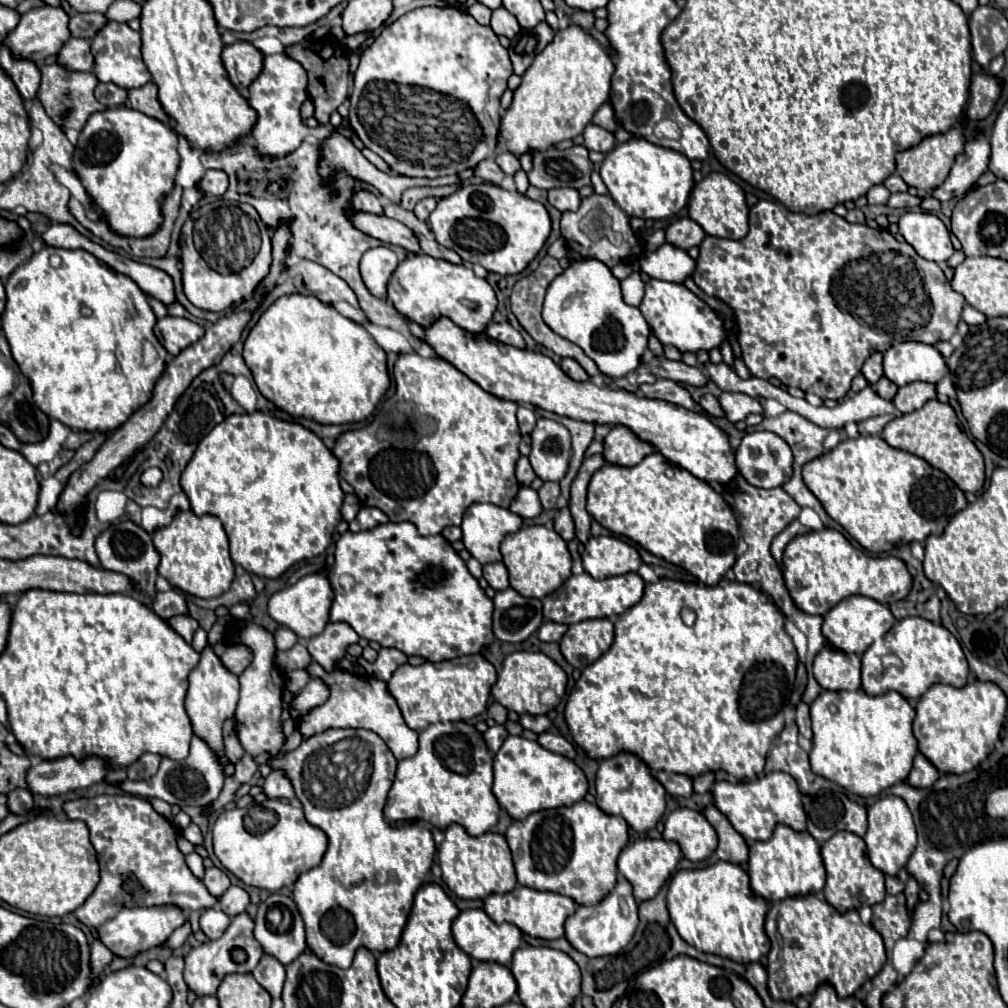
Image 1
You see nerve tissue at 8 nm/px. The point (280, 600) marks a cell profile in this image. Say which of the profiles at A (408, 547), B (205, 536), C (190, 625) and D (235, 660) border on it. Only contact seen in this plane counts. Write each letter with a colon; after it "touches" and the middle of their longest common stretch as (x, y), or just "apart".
A: touches (331, 585)
B: apart
C: apart
D: apart

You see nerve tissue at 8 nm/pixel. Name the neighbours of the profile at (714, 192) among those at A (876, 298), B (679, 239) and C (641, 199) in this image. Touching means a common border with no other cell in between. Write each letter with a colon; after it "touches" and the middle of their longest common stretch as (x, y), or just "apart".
A: touches (734, 239)
B: touches (698, 223)
C: touches (689, 195)

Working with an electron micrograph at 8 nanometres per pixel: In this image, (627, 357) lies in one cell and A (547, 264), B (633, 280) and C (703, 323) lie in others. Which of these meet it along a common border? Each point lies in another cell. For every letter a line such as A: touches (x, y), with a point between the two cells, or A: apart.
A: touches (561, 335)
B: touches (623, 297)
C: touches (645, 319)

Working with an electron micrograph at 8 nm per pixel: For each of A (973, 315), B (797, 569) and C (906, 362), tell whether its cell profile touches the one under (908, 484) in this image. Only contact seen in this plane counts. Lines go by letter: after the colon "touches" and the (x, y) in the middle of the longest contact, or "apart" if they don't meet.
A: apart
B: touches (872, 552)
C: apart

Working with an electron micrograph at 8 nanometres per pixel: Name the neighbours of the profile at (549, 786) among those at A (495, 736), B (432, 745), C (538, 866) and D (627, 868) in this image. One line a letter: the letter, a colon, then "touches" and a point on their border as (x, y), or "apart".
A: touches (501, 746)
B: touches (492, 785)
C: touches (546, 809)
D: apart

